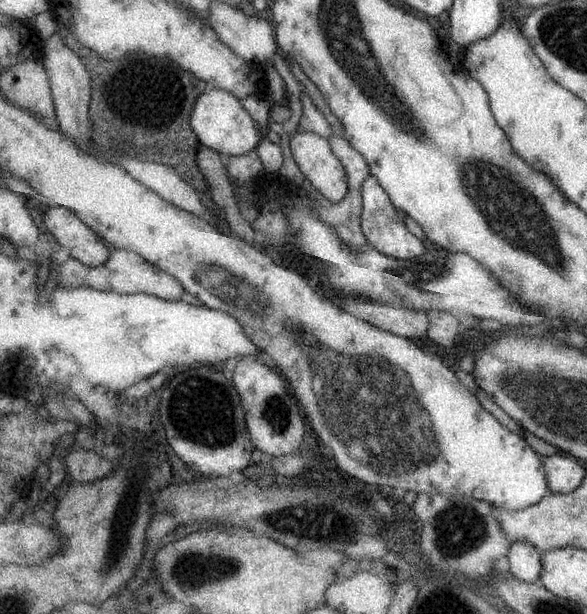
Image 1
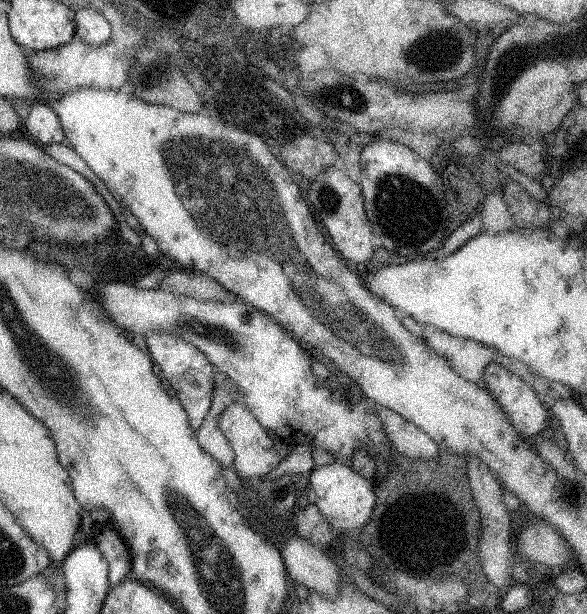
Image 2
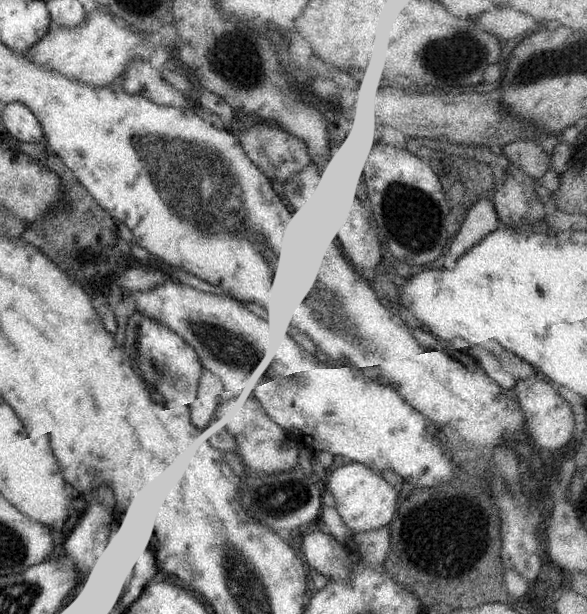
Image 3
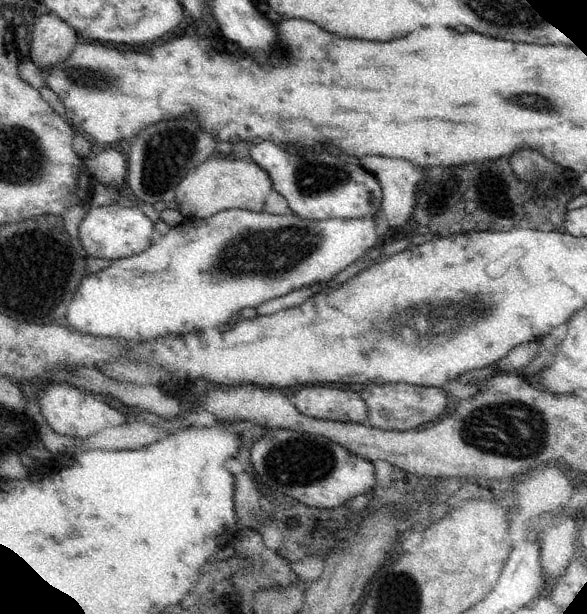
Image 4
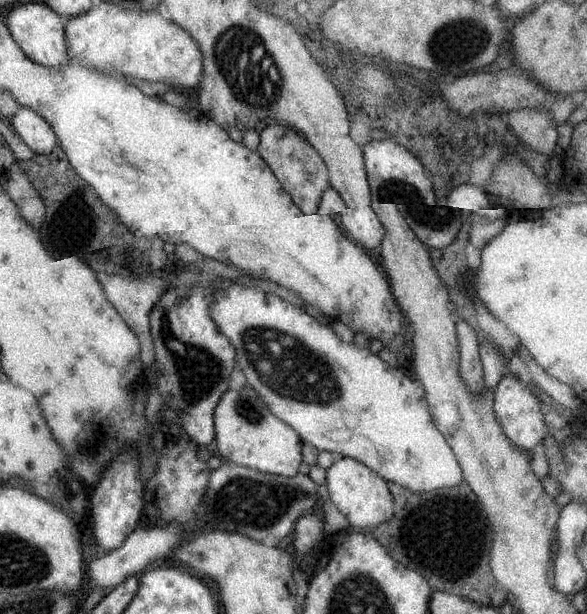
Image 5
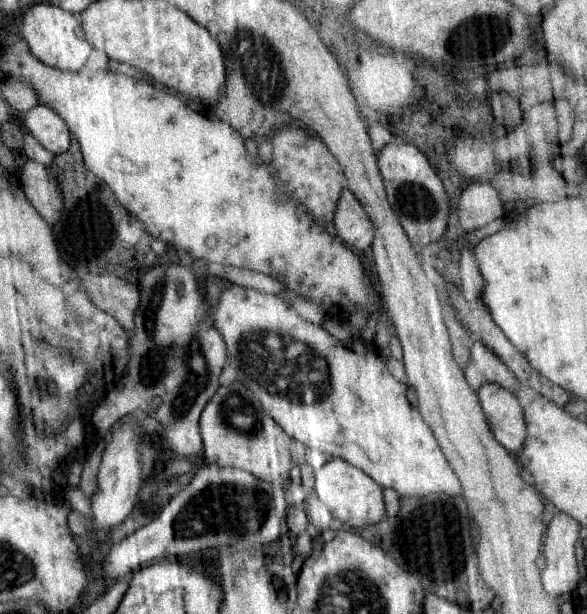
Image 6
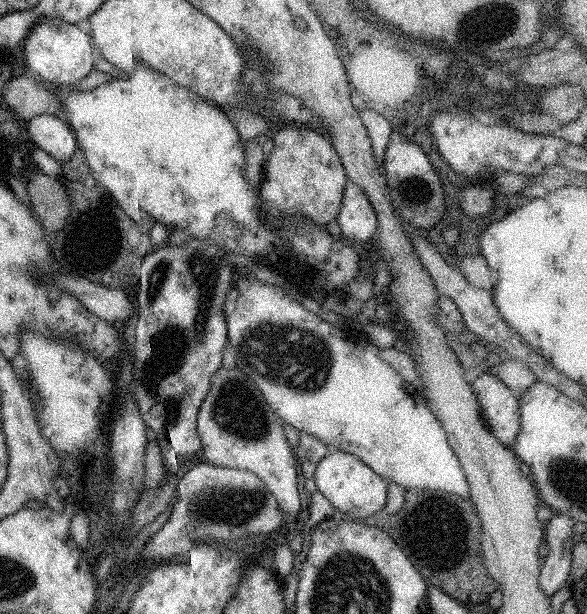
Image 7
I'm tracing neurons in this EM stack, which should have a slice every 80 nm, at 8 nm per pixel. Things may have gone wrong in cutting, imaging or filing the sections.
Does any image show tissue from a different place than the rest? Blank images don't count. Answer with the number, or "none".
none

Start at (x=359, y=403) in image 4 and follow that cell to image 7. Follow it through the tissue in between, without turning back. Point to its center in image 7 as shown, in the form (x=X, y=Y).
(x=356, y=219)

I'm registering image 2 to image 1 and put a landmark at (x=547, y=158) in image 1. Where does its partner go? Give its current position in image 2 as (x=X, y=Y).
(x=19, y=434)

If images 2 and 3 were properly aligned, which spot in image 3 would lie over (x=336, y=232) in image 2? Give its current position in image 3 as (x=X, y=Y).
(x=343, y=244)

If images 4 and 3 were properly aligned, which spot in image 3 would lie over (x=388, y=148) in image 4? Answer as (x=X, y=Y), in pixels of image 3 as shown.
(x=88, y=327)

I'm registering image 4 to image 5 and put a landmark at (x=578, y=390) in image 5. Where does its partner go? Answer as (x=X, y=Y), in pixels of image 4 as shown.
(x=58, y=469)

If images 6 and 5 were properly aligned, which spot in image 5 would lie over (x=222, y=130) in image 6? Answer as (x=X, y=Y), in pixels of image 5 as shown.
(x=211, y=131)

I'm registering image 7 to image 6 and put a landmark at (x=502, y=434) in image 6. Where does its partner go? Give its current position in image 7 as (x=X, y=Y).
(x=501, y=425)

